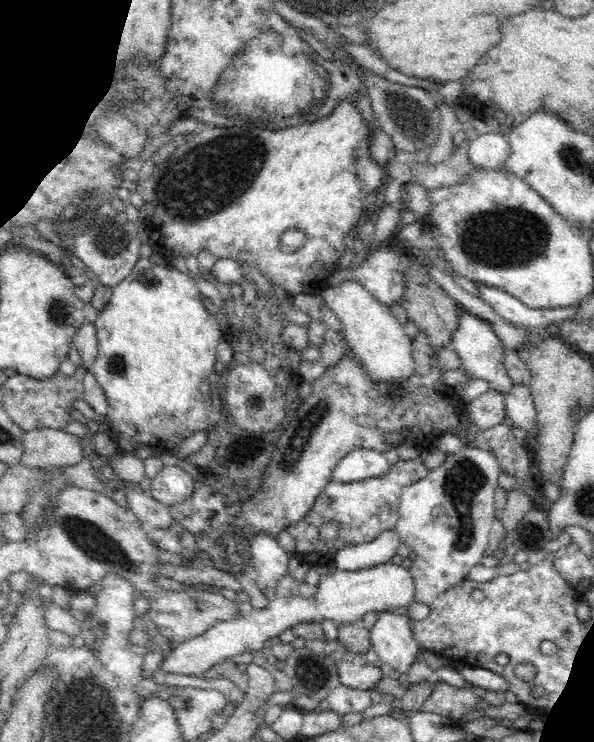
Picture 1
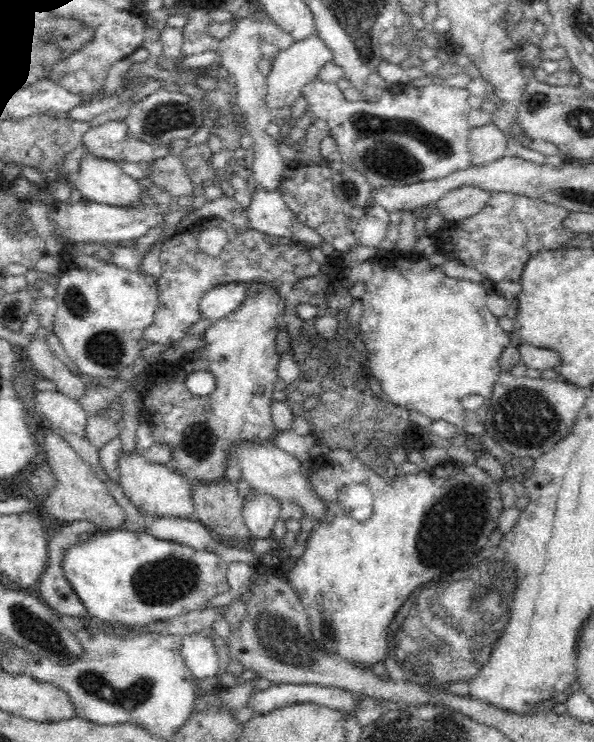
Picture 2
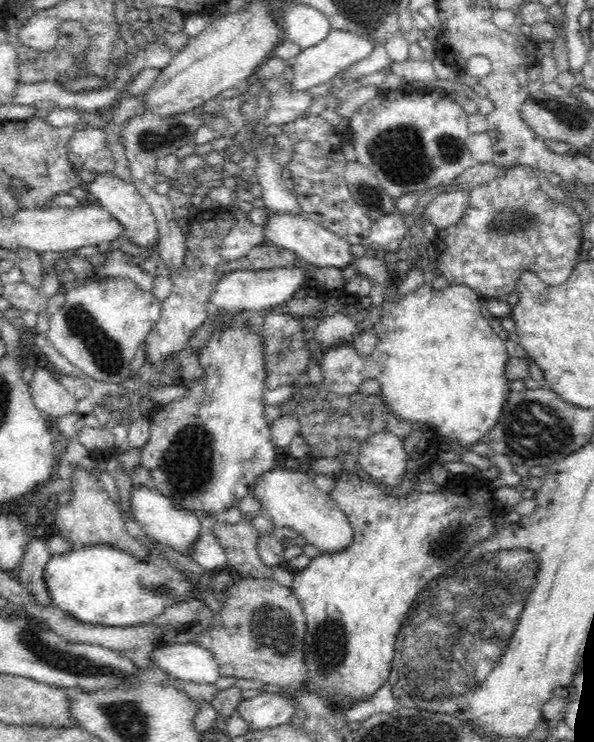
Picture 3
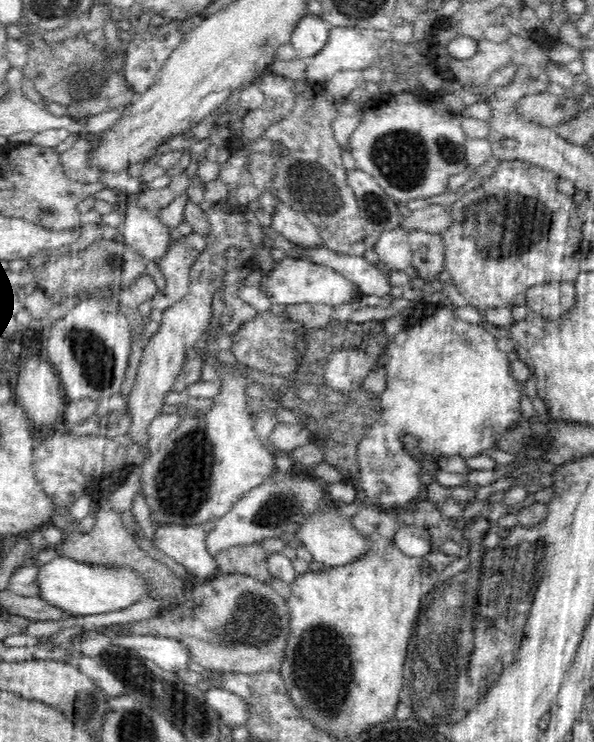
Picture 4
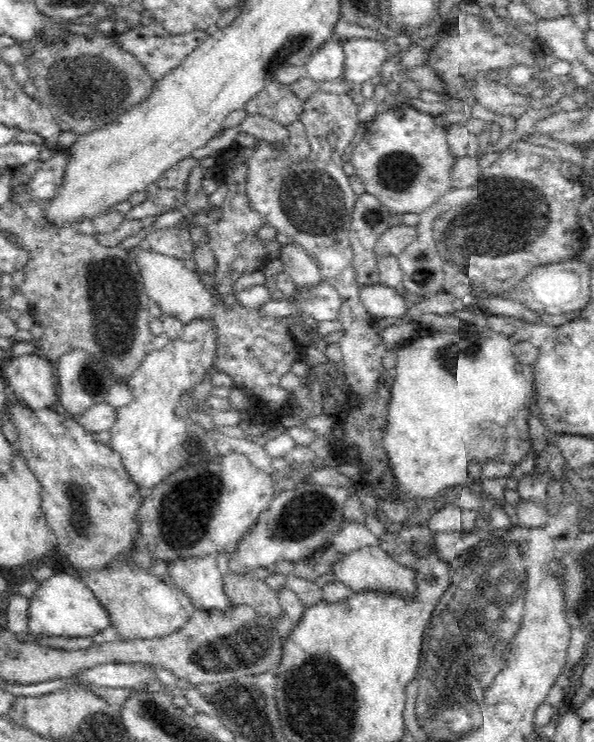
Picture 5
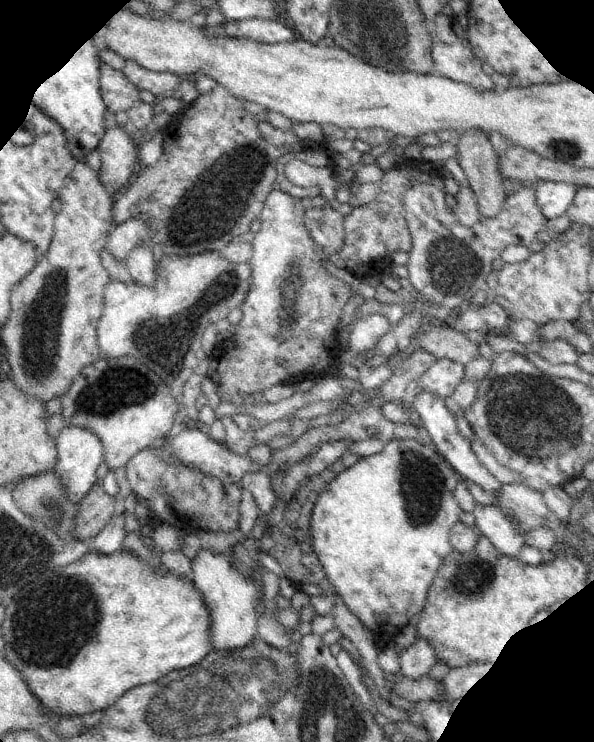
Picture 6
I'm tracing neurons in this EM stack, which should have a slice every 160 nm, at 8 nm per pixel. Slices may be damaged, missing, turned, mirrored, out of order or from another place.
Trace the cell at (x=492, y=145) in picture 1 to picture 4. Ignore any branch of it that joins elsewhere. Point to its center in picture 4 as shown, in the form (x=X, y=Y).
(x=172, y=655)

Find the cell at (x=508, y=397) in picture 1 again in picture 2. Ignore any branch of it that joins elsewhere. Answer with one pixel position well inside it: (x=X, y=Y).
(x=67, y=416)

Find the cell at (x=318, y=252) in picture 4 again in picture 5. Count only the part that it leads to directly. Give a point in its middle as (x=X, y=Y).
(x=381, y=300)

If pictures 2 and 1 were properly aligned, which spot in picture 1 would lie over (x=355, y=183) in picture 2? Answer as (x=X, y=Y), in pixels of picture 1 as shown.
(x=165, y=523)

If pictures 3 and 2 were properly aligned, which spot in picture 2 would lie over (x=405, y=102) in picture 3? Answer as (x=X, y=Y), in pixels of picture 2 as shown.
(x=395, y=105)

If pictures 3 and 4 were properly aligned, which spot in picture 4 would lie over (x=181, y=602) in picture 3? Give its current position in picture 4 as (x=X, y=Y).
(x=175, y=592)

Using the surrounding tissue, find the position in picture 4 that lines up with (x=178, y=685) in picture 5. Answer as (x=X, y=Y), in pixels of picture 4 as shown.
(x=174, y=663)

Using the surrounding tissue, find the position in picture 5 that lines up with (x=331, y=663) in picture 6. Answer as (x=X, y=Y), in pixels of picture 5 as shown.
(x=525, y=539)

